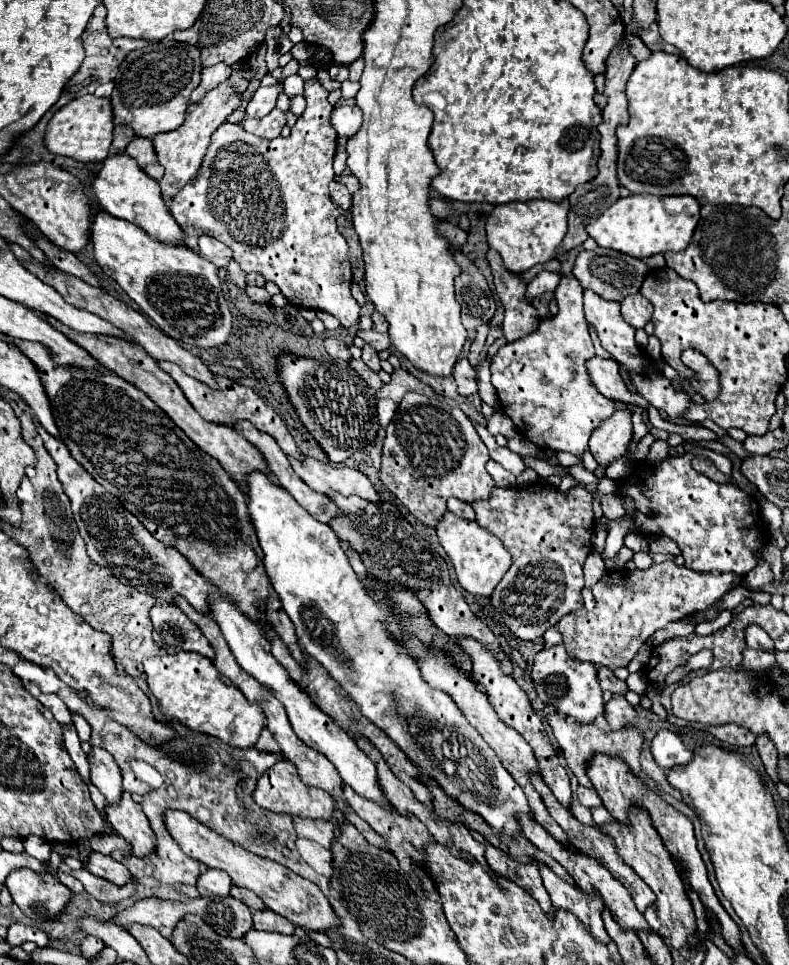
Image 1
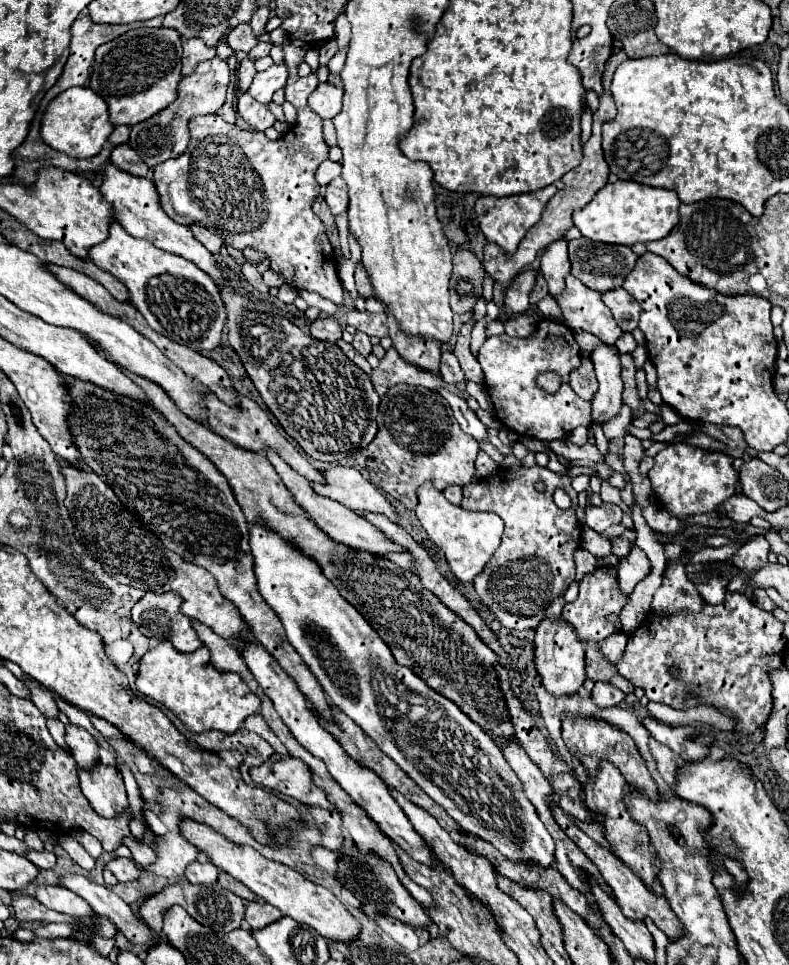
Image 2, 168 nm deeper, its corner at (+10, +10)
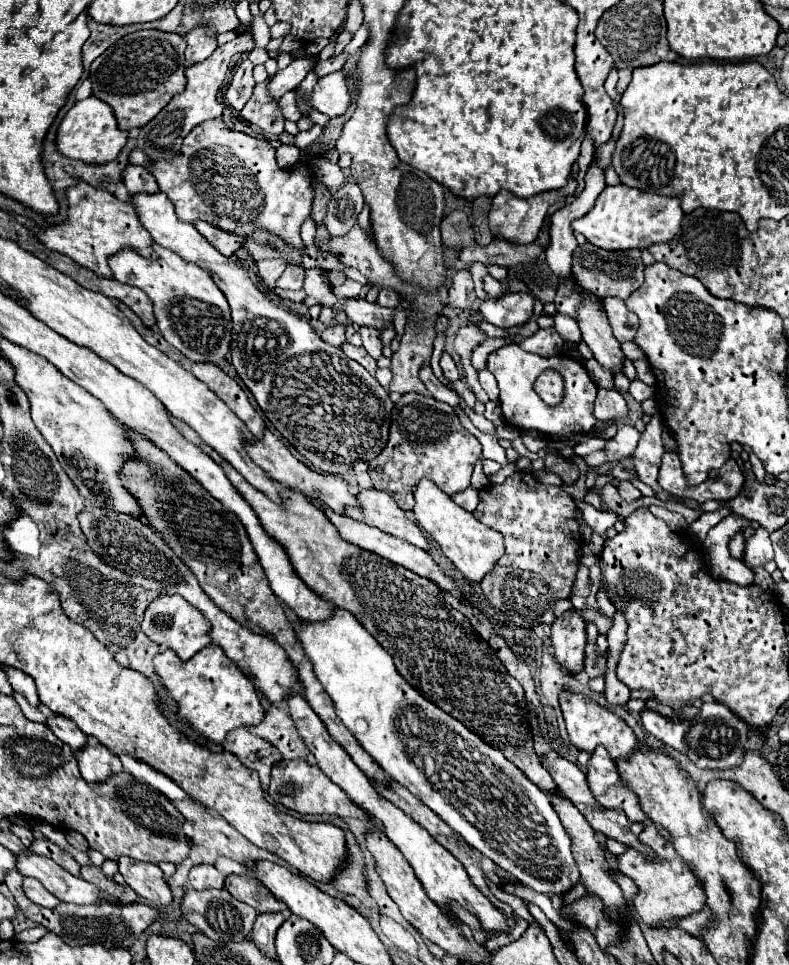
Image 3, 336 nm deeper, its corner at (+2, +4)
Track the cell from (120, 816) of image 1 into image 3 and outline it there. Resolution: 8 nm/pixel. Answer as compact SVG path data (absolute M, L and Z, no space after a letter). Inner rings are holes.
M86 744L84 748L76 750L74 756L78 760L80 774L88 784L102 782L122 770L120 758L114 752L108 752L108 748L104 748L104 746Z

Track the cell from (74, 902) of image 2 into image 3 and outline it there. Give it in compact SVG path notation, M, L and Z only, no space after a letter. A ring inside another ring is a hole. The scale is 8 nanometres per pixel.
M24 878L22 882L22 890L24 894L38 906L44 906L44 908L56 908L56 904L60 904L60 900L56 896L52 896L38 880L32 880L32 878Z

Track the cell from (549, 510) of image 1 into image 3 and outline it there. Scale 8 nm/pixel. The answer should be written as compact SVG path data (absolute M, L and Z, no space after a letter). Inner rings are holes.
M514 472L510 478L506 478L504 484L490 484L480 490L480 504L474 510L474 516L488 528L498 530L506 542L504 556L496 562L492 572L484 576L480 588L484 596L490 600L490 604L502 610L504 614L508 614L516 626L534 628L538 624L552 624L554 602L562 598L570 598L572 584L578 570L576 552L582 546L582 538L578 534L578 522L574 520L576 510L578 508L572 496L568 496L558 486L540 484L530 472Z

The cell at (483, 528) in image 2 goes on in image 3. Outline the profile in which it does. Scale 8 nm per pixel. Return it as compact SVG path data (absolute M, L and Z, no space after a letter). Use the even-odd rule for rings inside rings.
M420 480L416 484L414 502L416 504L412 512L414 512L416 524L436 540L444 556L454 562L454 566L464 574L464 578L472 582L480 582L494 568L494 564L504 552L504 538L500 536L500 532L486 528L470 512L454 504L454 500L430 480Z

